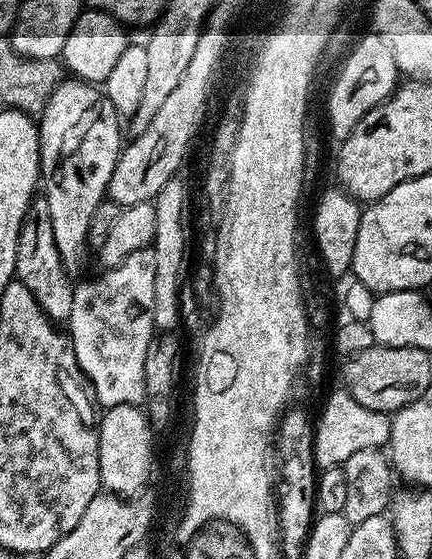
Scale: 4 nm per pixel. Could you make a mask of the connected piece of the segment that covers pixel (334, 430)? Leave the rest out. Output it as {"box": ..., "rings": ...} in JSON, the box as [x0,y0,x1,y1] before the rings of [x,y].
{"box":[311,392,391,470],"rings":[[[348,392],[340,393],[333,394],[326,400],[325,407],[321,410],[321,419],[317,424],[315,422],[315,433],[311,438],[311,455],[321,470],[332,466],[344,466],[347,456],[363,452],[363,448],[376,450],[384,447],[391,432],[391,418],[386,411],[363,408],[363,404],[359,404],[359,400],[352,398]]]}

